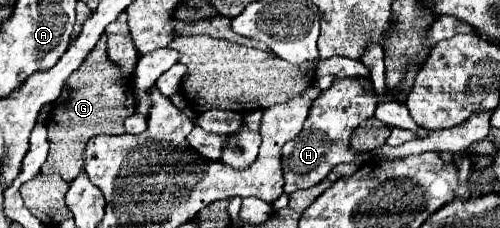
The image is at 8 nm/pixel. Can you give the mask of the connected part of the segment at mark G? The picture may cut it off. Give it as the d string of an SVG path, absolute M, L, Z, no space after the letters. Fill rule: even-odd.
M103 34L97 46L87 54L83 64L67 78L59 100L51 108L51 118L47 126L49 132L49 158L41 172L59 174L67 182L73 182L79 172L83 172L83 150L89 138L99 134L123 134L125 118L135 114L135 98L131 94L131 84L121 80L121 70L107 58L107 36Z

